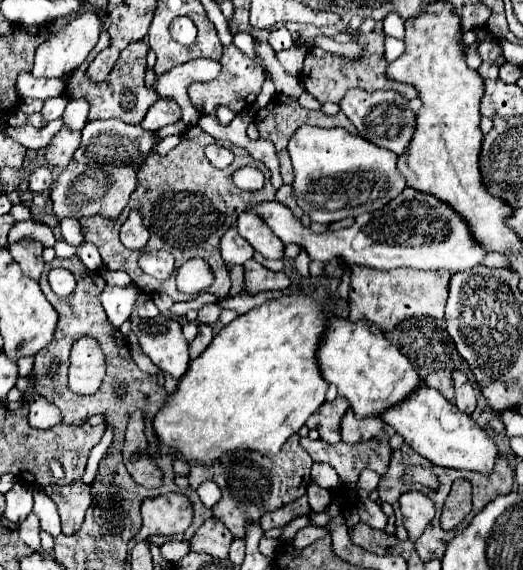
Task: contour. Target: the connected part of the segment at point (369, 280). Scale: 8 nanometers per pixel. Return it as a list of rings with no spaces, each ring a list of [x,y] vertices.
[[[350,266],[350,320],[368,320],[382,332],[392,332],[412,316],[444,318],[450,272],[380,272],[366,266]]]

